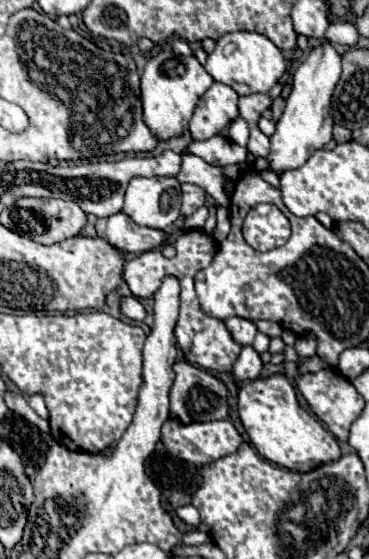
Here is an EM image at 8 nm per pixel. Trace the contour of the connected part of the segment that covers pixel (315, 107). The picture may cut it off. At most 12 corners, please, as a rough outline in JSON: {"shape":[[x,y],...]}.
{"shape":[[317,42],[293,74],[267,162],[299,168],[333,138],[341,54]]}

